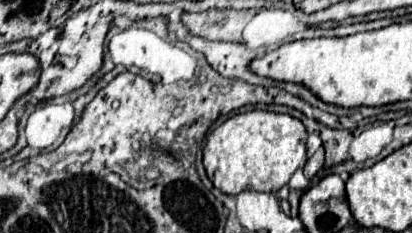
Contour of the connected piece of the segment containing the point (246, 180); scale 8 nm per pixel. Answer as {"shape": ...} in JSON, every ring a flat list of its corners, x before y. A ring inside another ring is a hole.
{"shape":[[263,110,241,112,207,134,203,166,213,186,223,194,237,196,243,190,277,192,289,182,295,170,305,166,305,140,305,126,293,116]]}

